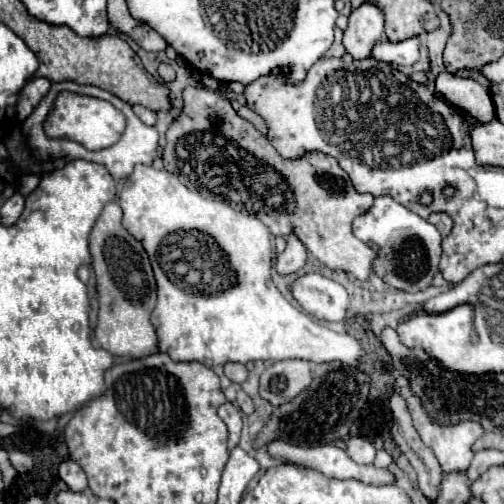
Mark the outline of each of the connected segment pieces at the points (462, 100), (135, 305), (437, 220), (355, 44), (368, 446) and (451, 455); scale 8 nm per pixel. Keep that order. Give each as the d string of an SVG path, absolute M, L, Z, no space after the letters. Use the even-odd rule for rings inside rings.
M446 71L436 77L434 87L448 103L452 103L454 107L458 107L460 111L464 111L480 123L488 123L496 117L492 109L490 89L482 87L472 79L454 77Z
M112 201L102 209L102 215L90 233L90 255L100 293L98 327L94 337L100 347L112 355L142 359L158 353L158 335L150 323L150 315L156 307L156 281L148 253L126 229L122 229L120 219L122 209Z
M432 213L428 217L428 221L432 225L436 225L436 229L440 231L440 235L448 235L452 231L452 219L446 213Z
M362 3L350 13L342 45L354 59L368 59L372 47L384 37L384 15L372 3Z
M352 437L346 443L346 453L350 455L352 461L362 463L362 465L370 465L376 457L376 448L366 437Z
M398 377L398 379L396 379L396 391L404 397L404 401L406 401L406 405L408 405L408 411L410 411L410 415L412 415L412 423L414 423L418 435L420 435L422 441L434 451L434 455L436 455L436 459L438 459L442 471L466 471L468 465L470 465L470 461L472 461L472 457L474 457L472 445L474 445L474 441L476 441L478 437L484 435L482 425L476 423L476 421L464 421L464 423L456 423L456 425L438 425L438 423L434 423L434 421L428 417L428 413L424 411L422 399L412 393L410 379L408 379L408 377Z

